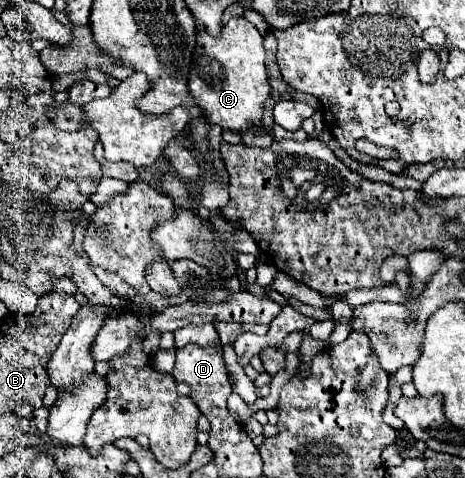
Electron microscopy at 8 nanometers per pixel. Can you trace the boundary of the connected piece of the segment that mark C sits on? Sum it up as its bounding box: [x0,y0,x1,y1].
[188,18,270,132]

